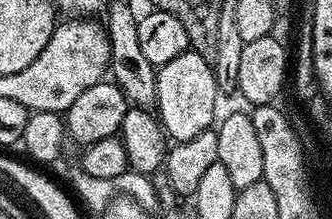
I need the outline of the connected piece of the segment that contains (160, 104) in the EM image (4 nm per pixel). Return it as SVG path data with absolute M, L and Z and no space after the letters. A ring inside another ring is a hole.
M189 50L178 54L174 62L166 62L157 67L155 109L165 133L173 141L198 138L198 134L209 131L218 120L216 98L218 91L215 70L200 54Z

